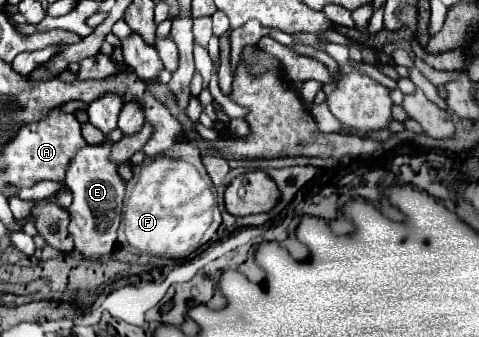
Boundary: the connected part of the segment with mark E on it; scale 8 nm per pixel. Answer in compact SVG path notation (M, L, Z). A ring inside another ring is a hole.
M103 142L97 146L85 146L73 158L65 184L73 194L73 204L69 208L71 224L69 232L75 238L75 250L85 258L97 258L111 254L117 242L117 228L121 222L121 202L125 194L125 182L117 174L117 166L109 162L113 142Z

